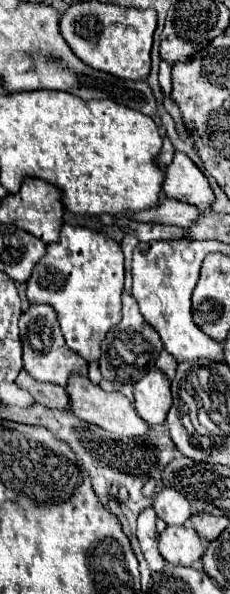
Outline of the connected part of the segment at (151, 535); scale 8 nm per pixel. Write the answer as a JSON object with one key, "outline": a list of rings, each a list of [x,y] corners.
{"outline":[[[143,509],[139,519],[137,519],[137,539],[141,545],[141,551],[151,567],[151,571],[161,571],[165,567],[165,559],[157,551],[157,529],[155,529],[155,511],[153,509]]]}

